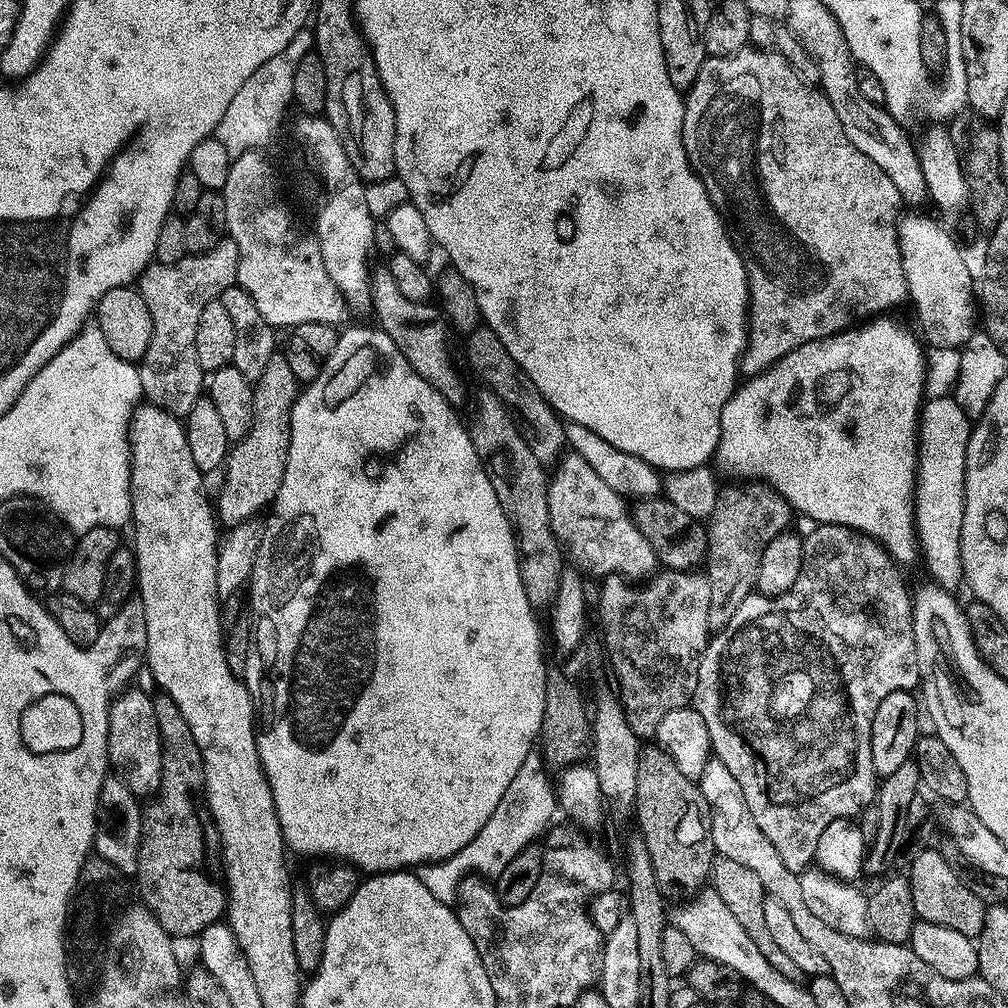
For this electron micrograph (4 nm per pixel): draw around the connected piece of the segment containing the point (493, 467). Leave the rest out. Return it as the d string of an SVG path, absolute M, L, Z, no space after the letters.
M484 390L481 393L476 400L476 413L472 416L472 424L470 420L474 450L486 458L490 486L494 486L494 494L498 494L498 502L502 502L502 510L516 533L516 551L520 553L520 577L528 600L533 609L547 609L555 602L560 579L566 569L564 552L560 549L561 537L557 529L553 528L550 518L550 476L549 473L544 473L547 472L545 465L541 464L538 458L534 458L534 450L526 446L508 407L493 392Z

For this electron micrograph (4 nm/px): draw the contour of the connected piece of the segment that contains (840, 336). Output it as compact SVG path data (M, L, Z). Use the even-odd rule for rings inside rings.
M872 318L867 322L861 323L859 326L853 326L843 332L835 332L833 336L823 336L820 340L811 340L806 342L802 346L792 349L787 352L784 357L777 360L775 364L769 365L763 372L757 373L756 376L747 377L737 387L736 391L732 393L732 396L726 402L726 406L722 410L720 415L720 437L716 442L716 453L714 455L714 464L717 469L721 468L724 472L729 472L732 476L740 476L736 478L743 478L748 482L763 482L768 485L769 488L774 489L778 494L782 494L782 498L786 498L786 502L791 504L793 509L797 513L800 512L804 516L809 516L812 522L816 524L836 524L843 523L859 529L860 531L866 531L869 535L875 537L876 540L883 544L884 548L893 558L900 558L903 552L909 550L912 547L912 531L914 528L914 517L912 515L912 494L914 491L914 467L915 467L915 440L916 430L918 427L918 417L922 407L922 395L923 395L923 369L924 369L924 356L922 348L920 352L921 341L911 336L906 329L900 324L895 324L894 321L888 320L892 318Z

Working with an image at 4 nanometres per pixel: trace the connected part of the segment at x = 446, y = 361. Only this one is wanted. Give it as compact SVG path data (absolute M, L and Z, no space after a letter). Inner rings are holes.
M384 270L377 276L375 273L372 308L380 322L379 331L392 341L392 347L399 350L402 358L406 358L409 369L415 372L419 379L430 382L430 386L438 390L438 394L442 394L446 402L460 406L468 396L468 388L464 385L464 376L460 373L455 358L452 357L452 344L448 341L449 322L441 309L433 304L406 298L406 294L399 292L391 271Z

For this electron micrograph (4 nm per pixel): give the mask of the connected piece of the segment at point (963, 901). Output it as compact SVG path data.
M925 847L912 859L907 877L919 919L946 926L950 930L958 930L958 934L966 934L973 938L979 936L984 925L986 906L974 894L965 877L952 869L950 862L946 862L943 851L935 852L934 849Z

